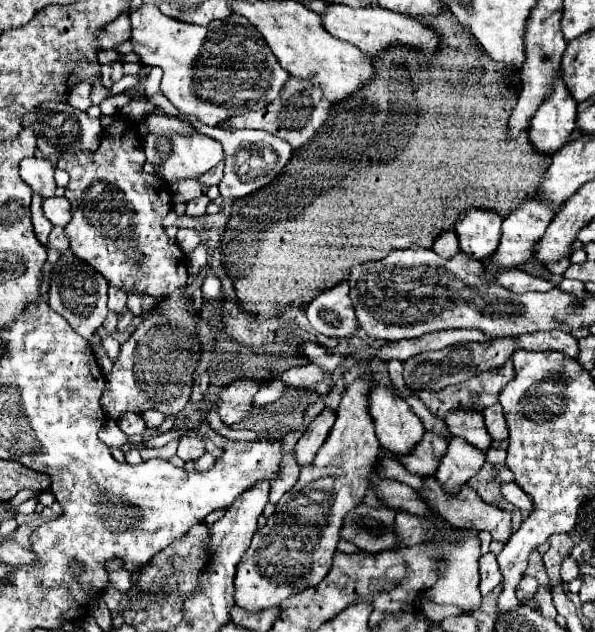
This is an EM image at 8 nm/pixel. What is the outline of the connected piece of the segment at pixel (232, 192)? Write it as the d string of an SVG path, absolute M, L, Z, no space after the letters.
M188 118L194 128L198 128L200 132L216 138L222 142L224 146L224 178L218 184L220 194L224 198L244 198L248 194L252 194L254 190L260 190L262 186L266 186L270 180L274 180L280 170L286 166L286 162L290 160L292 154L292 146L288 142L284 142L282 138L276 138L274 134L266 132L266 130L234 130L234 132L226 132L222 128L208 128L200 122L196 122L194 118Z

